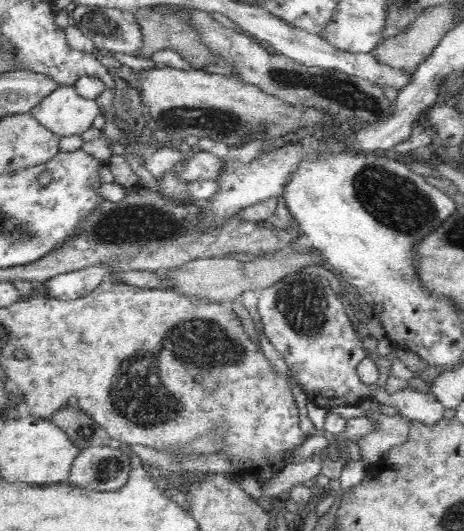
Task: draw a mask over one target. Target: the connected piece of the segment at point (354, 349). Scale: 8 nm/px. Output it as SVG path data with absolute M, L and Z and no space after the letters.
M293 273L259 293L258 312L264 325L264 333L285 359L293 379L301 385L309 402L329 411L333 407L355 405L360 397L375 395L377 387L363 383L356 372L357 364L366 356L358 325L347 314L327 277L314 276L311 273Z

